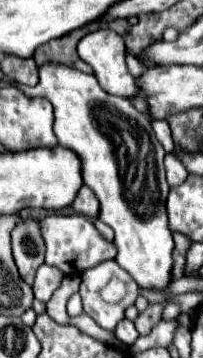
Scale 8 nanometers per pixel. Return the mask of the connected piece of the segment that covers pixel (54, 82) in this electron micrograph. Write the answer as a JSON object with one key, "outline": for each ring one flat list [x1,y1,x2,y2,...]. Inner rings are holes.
{"outline":[[40,65,40,83,36,87,24,87,18,85,26,95,30,97,44,97,54,105,54,133,58,137,58,143,66,149,72,149,78,153,82,161,82,177,84,185,88,185,94,195,100,201,100,219,114,229,114,243,118,249,116,263,126,269,132,279,138,283,140,289,152,289,162,291,172,281,172,231,168,229,168,217,166,217,166,197,168,197,168,183,166,183,166,171,164,171,164,149,160,141,156,139,152,125,142,113,136,113,132,103,124,97,116,97,106,93,98,81,96,75,82,73,68,65]]}

